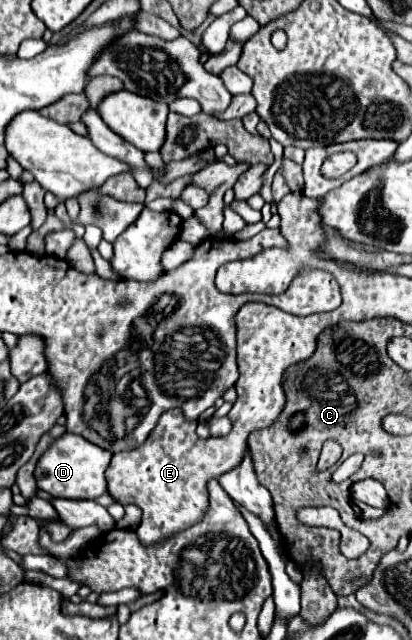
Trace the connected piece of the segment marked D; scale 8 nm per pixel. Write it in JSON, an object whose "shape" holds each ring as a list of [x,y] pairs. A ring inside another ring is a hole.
{"shape":[[[65,433],[57,437],[49,449],[39,457],[35,467],[35,481],[37,487],[53,497],[65,497],[65,499],[95,499],[103,493],[107,493],[105,483],[105,469],[111,461],[111,453],[89,443],[87,439]]]}

